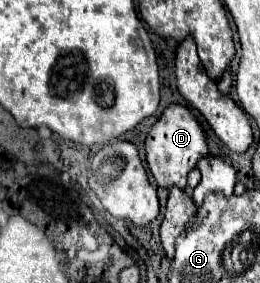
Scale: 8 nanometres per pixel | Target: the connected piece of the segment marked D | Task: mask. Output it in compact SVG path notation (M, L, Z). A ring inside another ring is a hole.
M170 104L162 112L158 122L150 128L150 132L146 136L144 150L146 150L148 168L150 168L156 184L162 188L172 188L172 186L186 188L188 172L196 168L196 162L200 158L208 156L208 146L204 140L202 126L196 122L196 118L190 114L190 110L180 104Z

